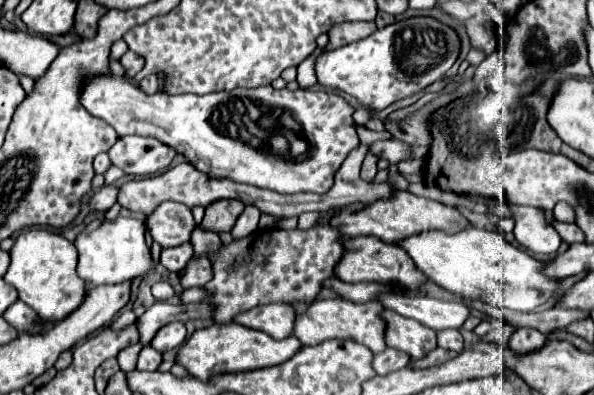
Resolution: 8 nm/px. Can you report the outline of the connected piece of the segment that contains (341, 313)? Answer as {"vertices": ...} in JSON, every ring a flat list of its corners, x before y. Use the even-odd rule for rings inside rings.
{"vertices":[[327,298,327,300,315,300,303,314,297,314,297,324,293,328,293,334,301,340,303,346,315,346,329,338,349,338,363,346,367,346,371,352,383,352,387,348,385,344,385,322,381,320,383,308,377,302,367,304,355,304,343,298]]}

